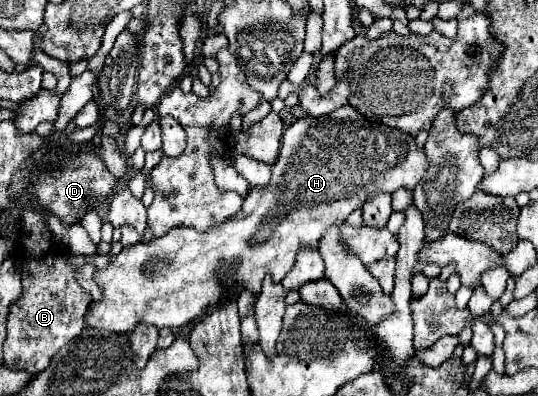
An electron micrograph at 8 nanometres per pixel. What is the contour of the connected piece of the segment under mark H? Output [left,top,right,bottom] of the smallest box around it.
[87,104,425,334]

